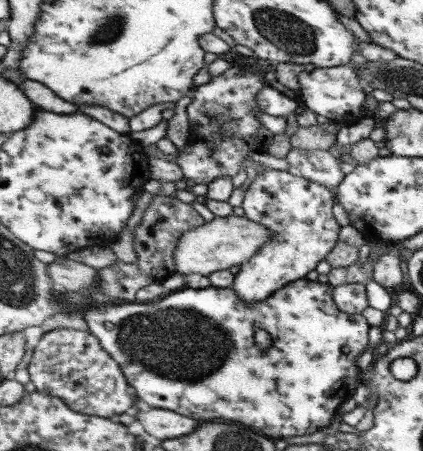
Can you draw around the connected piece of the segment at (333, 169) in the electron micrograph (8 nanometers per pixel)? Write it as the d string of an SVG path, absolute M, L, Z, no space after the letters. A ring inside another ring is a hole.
M291 148L284 159L289 164L289 173L323 185L327 189L338 186L344 177L340 171L341 158L327 150Z

